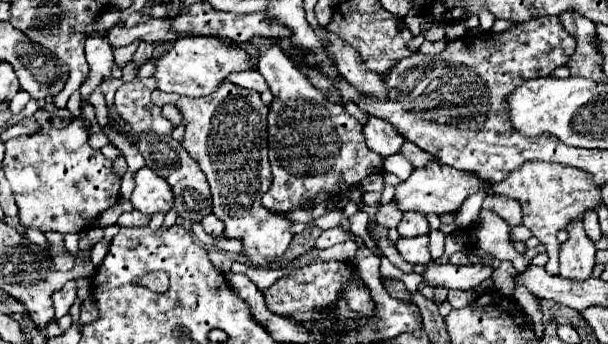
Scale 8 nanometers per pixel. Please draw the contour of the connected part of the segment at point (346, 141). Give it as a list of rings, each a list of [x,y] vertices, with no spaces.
[[[251,38],[249,44],[261,46],[257,66],[275,96],[267,116],[267,146],[273,184],[263,194],[265,208],[273,212],[305,208],[309,202],[315,202],[321,192],[341,196],[343,188],[339,186],[339,180],[355,188],[365,176],[381,172],[381,156],[367,148],[359,120],[349,116],[343,106],[325,100],[325,96],[293,66],[281,46],[277,46],[277,38]]]

